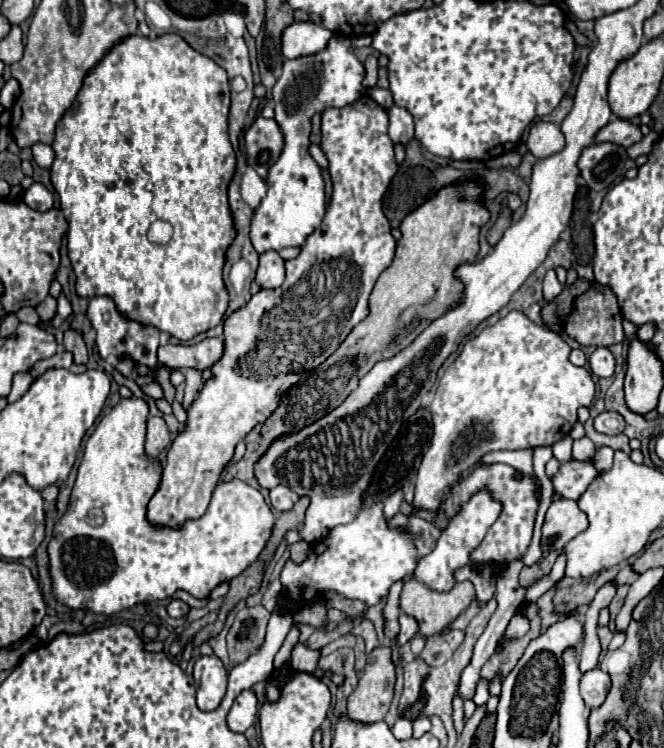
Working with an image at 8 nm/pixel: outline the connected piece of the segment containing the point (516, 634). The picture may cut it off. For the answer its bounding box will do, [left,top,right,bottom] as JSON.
[504,606,530,640]

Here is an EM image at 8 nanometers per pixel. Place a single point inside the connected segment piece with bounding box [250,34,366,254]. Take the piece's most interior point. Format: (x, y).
(293, 207)

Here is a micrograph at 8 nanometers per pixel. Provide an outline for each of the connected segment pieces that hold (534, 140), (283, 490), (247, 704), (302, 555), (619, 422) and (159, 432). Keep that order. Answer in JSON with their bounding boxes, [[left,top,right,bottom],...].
[[526,120,564,160],[270,486,294,512],[228,690,258,732],[290,542,310,564],[594,412,626,432],[146,416,172,458]]

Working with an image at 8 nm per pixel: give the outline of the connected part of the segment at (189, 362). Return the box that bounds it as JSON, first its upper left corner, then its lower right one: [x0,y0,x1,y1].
[158,338,224,370]

